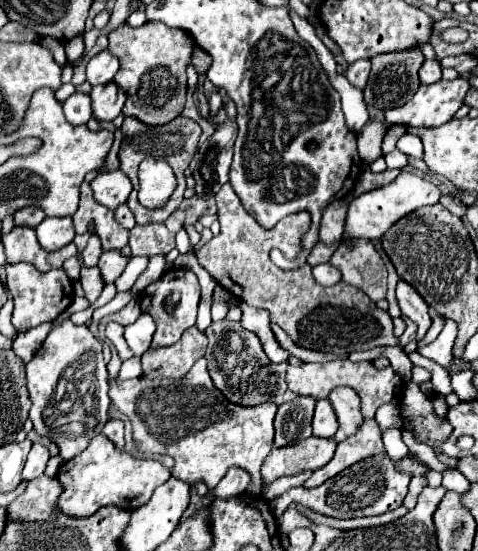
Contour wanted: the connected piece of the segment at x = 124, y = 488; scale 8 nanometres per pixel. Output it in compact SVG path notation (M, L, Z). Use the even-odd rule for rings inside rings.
M97 435L83 453L61 465L57 479L63 485L59 497L61 511L71 517L89 517L105 505L117 505L129 511L145 505L155 487L169 479L169 471L159 461L133 457L125 449L115 447L107 437Z

